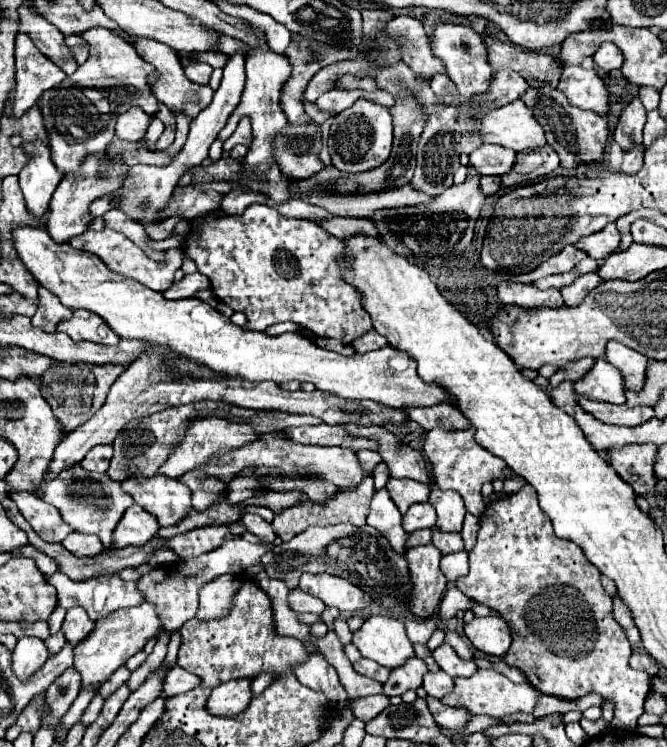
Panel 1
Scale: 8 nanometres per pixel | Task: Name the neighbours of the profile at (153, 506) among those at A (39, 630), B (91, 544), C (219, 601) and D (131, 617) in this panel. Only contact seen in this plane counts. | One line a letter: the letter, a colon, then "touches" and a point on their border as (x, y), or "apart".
A: apart
B: apart
C: apart
D: apart

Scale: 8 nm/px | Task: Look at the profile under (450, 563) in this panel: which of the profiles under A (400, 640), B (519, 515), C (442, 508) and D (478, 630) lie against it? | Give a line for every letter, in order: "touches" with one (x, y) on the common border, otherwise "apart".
A: apart
B: touches (468, 569)
C: apart
D: apart

